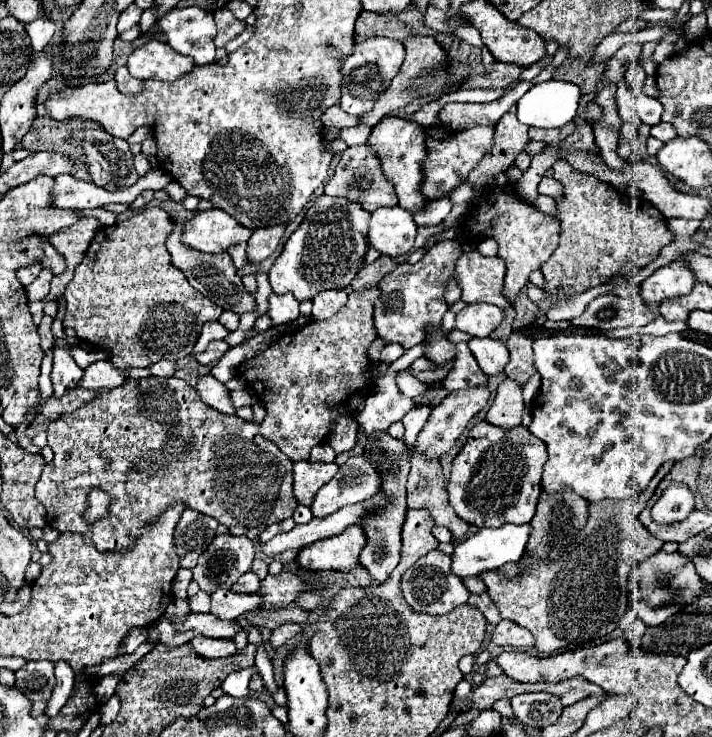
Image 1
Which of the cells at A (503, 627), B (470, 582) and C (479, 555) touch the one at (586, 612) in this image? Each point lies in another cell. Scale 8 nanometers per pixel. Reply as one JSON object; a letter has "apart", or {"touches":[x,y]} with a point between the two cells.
{"A":{"touches":[521,626]},"B":{"touches":[483,582]},"C":{"touches":[487,570]}}

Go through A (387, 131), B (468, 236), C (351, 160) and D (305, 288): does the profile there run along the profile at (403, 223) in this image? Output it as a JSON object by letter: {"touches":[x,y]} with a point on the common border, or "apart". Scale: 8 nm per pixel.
{"A":{"touches":[405,208]},"B":"apart","C":{"touches":[384,206]},"D":{"touches":[368,229]}}

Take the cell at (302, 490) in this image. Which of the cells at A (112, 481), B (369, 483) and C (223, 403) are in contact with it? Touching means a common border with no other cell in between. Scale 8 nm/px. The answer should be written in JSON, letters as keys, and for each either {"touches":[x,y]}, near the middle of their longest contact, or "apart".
{"A":{"touches":[292,484]},"B":{"touches":[324,484]},"C":"apart"}

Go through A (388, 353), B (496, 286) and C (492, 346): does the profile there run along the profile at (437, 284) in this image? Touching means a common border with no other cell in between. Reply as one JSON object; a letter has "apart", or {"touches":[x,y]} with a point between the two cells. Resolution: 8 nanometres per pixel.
{"A":{"touches":[398,344]},"B":{"touches":[455,264]},"C":"apart"}

